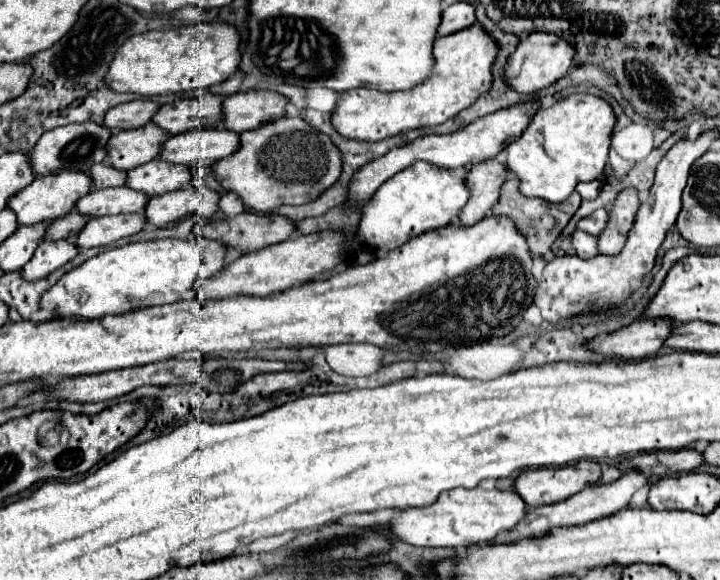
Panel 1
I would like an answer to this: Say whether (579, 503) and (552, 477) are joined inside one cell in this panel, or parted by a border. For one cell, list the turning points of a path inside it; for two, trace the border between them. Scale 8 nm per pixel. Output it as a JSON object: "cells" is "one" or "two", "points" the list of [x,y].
{"cells":"two","points":[[528,508],[563,502],[564,500],[567,500],[568,498],[574,496],[574,494],[578,494],[578,492],[584,490],[585,487],[589,486]]}

